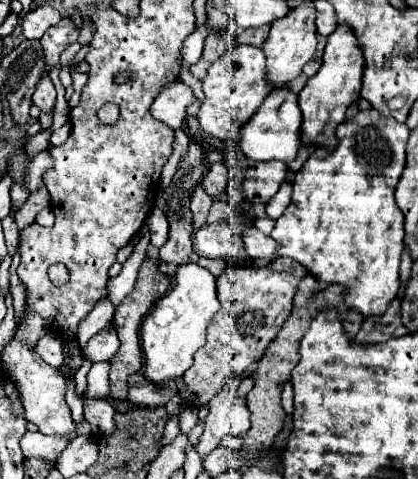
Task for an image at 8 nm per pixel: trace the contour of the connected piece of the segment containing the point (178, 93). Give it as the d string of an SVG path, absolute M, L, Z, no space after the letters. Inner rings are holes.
M181 80L169 82L161 88L161 92L155 96L153 104L151 104L151 114L155 116L155 120L165 122L169 128L179 130L185 122L185 108L187 104L193 102L193 92L189 86L185 86Z

